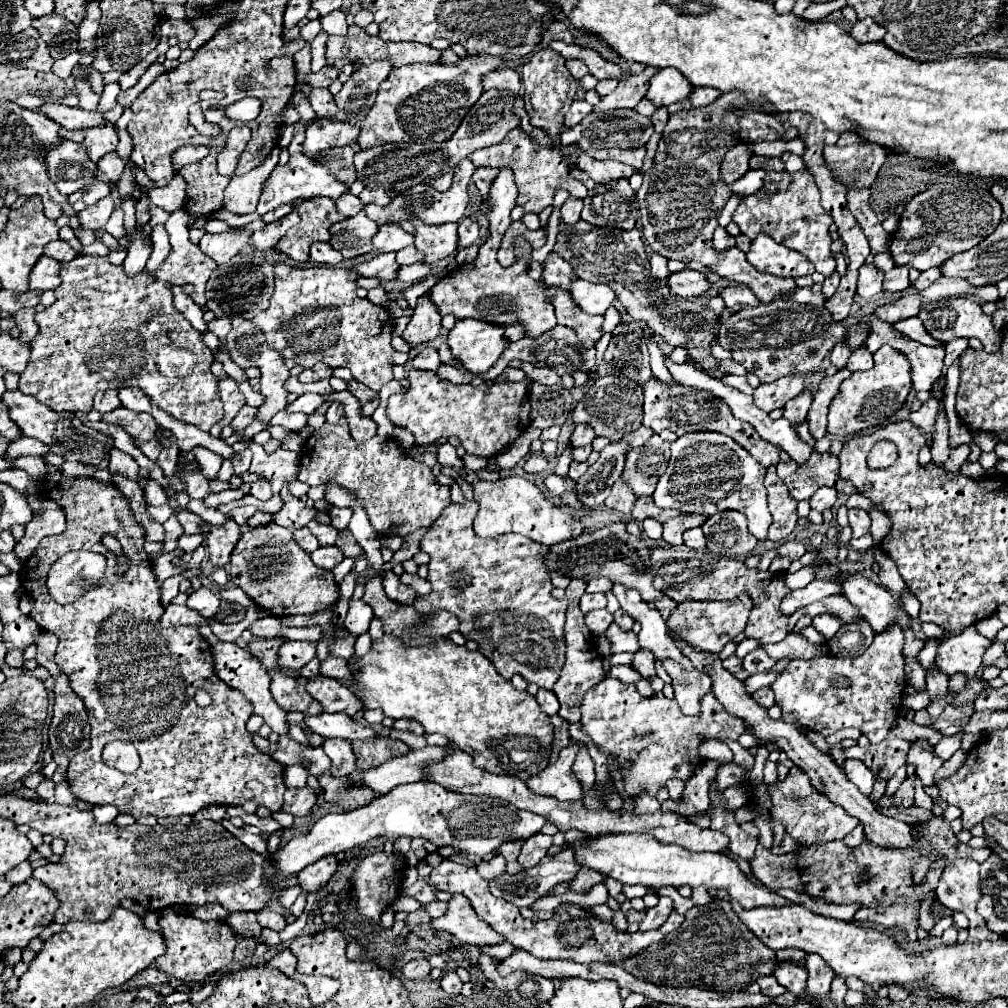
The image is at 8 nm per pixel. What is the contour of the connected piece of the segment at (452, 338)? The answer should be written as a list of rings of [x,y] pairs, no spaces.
[[[472,318],[458,320],[446,338],[452,356],[472,374],[488,372],[506,350],[504,328],[476,322]]]

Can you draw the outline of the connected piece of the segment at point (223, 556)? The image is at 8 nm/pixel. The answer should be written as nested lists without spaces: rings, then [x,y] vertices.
[[[228,520],[224,526],[210,526],[204,538],[208,538],[206,546],[208,546],[210,562],[220,568],[230,562],[232,548],[240,538],[240,526],[234,520]]]

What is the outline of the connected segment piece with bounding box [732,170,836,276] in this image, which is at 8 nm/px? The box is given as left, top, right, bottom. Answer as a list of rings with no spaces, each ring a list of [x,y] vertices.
[[[770,170],[764,178],[764,186],[760,188],[760,192],[752,196],[744,196],[738,208],[734,210],[732,220],[740,226],[742,234],[748,236],[750,240],[754,240],[760,232],[764,232],[770,238],[774,238],[778,244],[798,250],[816,266],[816,272],[824,276],[832,274],[836,268],[836,262],[830,252],[832,238],[828,232],[832,218],[820,206],[820,192],[814,182],[814,176],[808,170],[796,174]]]

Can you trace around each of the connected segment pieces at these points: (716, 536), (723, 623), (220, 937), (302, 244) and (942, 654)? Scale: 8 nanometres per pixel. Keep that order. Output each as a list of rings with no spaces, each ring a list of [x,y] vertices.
[[[718,512],[702,524],[702,530],[712,556],[746,558],[758,542],[738,512]]]
[[[740,596],[732,602],[714,601],[712,604],[700,604],[700,602],[686,600],[686,602],[678,604],[676,612],[672,612],[672,616],[668,620],[668,630],[672,634],[680,636],[690,646],[694,646],[696,650],[718,654],[730,640],[734,640],[746,628],[750,610],[752,610],[750,596]]]
[[[172,908],[162,910],[162,916],[158,920],[162,932],[164,932],[164,944],[166,952],[156,960],[158,970],[172,974],[174,978],[190,984],[190,982],[202,982],[228,966],[232,962],[232,952],[236,946],[236,932],[222,920],[204,922],[188,914],[178,914]]]
[[[322,196],[300,202],[296,210],[302,222],[284,234],[284,238],[276,244],[276,250],[302,264],[310,258],[310,246],[314,242],[328,242],[332,236],[330,226],[346,220],[346,216],[338,212],[332,200]]]
[[[974,626],[966,628],[962,634],[946,638],[936,656],[936,666],[946,672],[948,676],[952,674],[964,674],[972,678],[976,670],[982,664],[982,656],[988,650],[992,642],[982,636]]]

